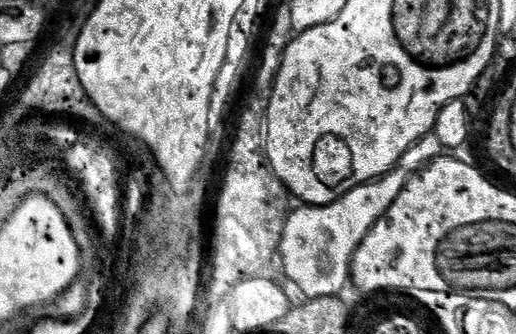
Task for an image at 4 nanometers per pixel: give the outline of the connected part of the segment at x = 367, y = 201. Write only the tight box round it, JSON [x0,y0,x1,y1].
[278,133,445,299]

